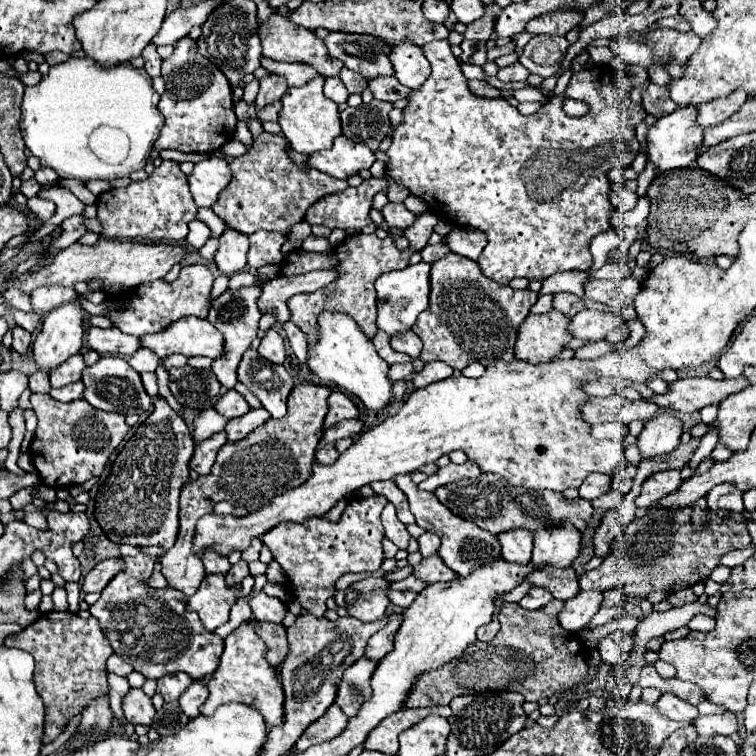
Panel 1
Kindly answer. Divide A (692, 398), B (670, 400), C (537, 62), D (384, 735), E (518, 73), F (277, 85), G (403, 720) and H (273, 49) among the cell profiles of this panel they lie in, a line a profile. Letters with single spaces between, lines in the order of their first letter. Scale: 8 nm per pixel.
A B
C
D G
E
F
H

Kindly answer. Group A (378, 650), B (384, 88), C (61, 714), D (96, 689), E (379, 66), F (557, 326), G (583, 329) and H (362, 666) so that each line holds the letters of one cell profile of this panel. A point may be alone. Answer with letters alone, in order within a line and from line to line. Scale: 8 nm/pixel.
A
B
C D
E
F
G
H

